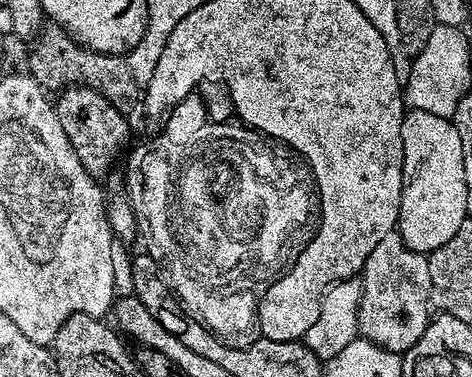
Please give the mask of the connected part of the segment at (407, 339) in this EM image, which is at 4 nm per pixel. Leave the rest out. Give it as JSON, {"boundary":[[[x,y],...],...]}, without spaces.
{"boundary":[[[394,231],[389,233],[367,257],[367,263],[361,272],[361,282],[360,334],[385,350],[403,355],[419,341],[431,320],[431,273],[428,256],[408,248],[402,243],[401,234]]]}

